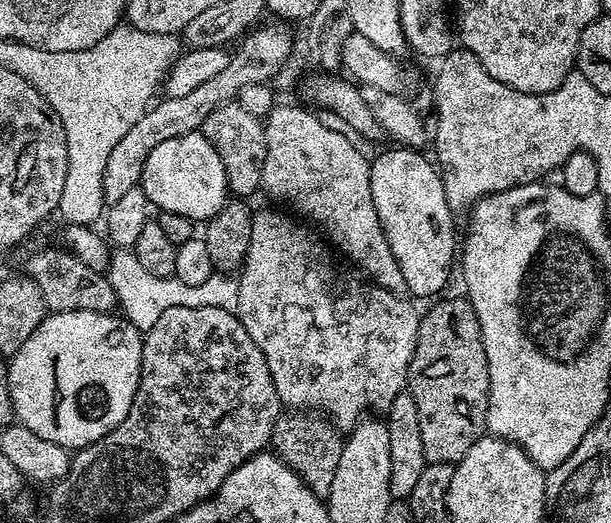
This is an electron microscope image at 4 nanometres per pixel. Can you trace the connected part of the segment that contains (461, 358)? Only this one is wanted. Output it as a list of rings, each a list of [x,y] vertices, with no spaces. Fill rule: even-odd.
[[[461,297],[462,299],[442,299],[439,298],[437,301],[439,303],[434,303],[431,305],[427,311],[424,311],[424,314],[419,318],[418,321],[418,340],[416,341],[416,353],[412,353],[412,365],[410,366],[410,378],[408,380],[408,390],[412,401],[416,401],[416,410],[420,412],[420,437],[424,440],[424,457],[426,458],[427,463],[448,463],[456,464],[462,460],[464,453],[468,453],[468,449],[472,449],[472,445],[476,445],[476,441],[481,439],[483,435],[487,434],[488,428],[486,426],[486,413],[490,410],[490,374],[488,373],[488,357],[484,353],[484,341],[482,340],[482,334],[480,333],[480,321],[476,317],[474,312],[474,307],[469,301],[469,298]]]

